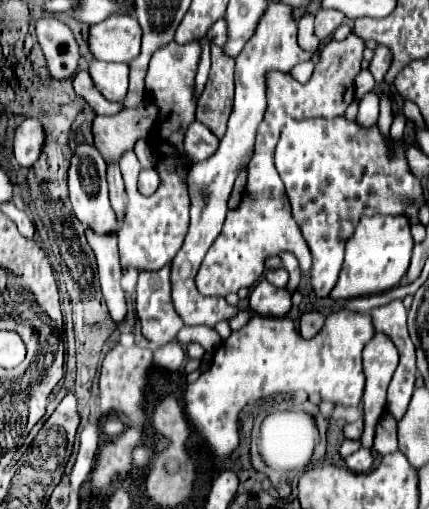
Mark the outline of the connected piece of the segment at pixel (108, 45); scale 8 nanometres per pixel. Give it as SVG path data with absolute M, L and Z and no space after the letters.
M108 16L108 20L102 20L100 24L90 26L88 48L96 60L130 64L140 54L140 36L142 36L142 30L134 16Z

